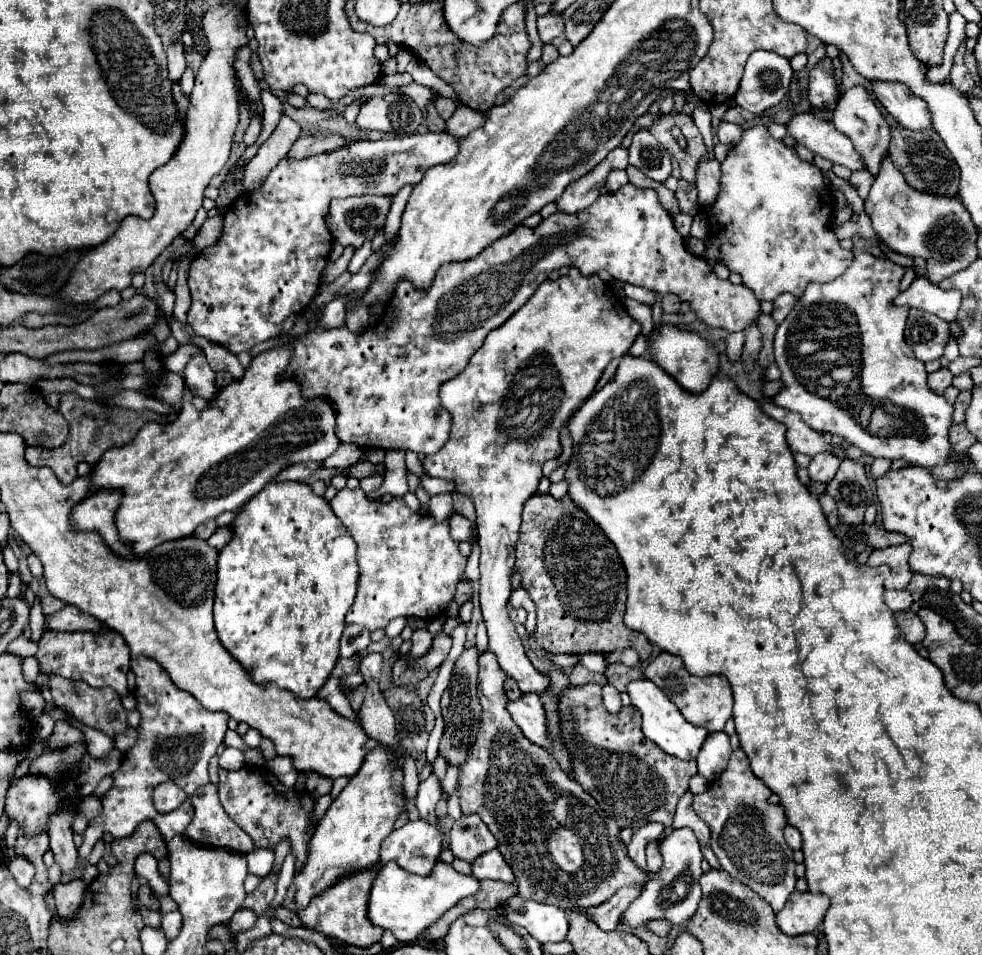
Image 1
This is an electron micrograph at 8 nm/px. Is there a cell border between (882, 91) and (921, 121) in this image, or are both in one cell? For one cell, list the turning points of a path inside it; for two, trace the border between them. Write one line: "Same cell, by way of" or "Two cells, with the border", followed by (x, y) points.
Same cell, by way of (910, 111)

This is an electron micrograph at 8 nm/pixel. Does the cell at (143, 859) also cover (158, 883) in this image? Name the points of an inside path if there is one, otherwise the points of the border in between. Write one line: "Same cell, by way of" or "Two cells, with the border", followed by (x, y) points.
Same cell, by way of (148, 872)

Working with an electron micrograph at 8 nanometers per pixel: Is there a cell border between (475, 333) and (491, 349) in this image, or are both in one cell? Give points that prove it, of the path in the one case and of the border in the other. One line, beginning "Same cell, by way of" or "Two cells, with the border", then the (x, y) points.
Two cells, with the border (447, 382), (466, 369), (470, 358), (482, 347), (488, 334), (502, 326), (508, 318), (511, 318), (524, 305)

